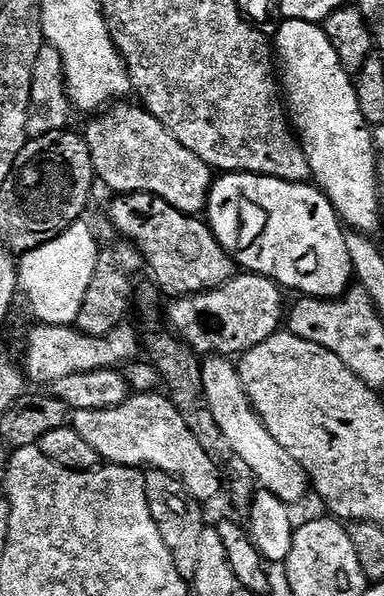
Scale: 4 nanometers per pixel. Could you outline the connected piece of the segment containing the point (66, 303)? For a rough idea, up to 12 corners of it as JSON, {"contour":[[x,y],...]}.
{"contour":[[84,220],[19,259],[37,323],[71,326],[94,278]]}

